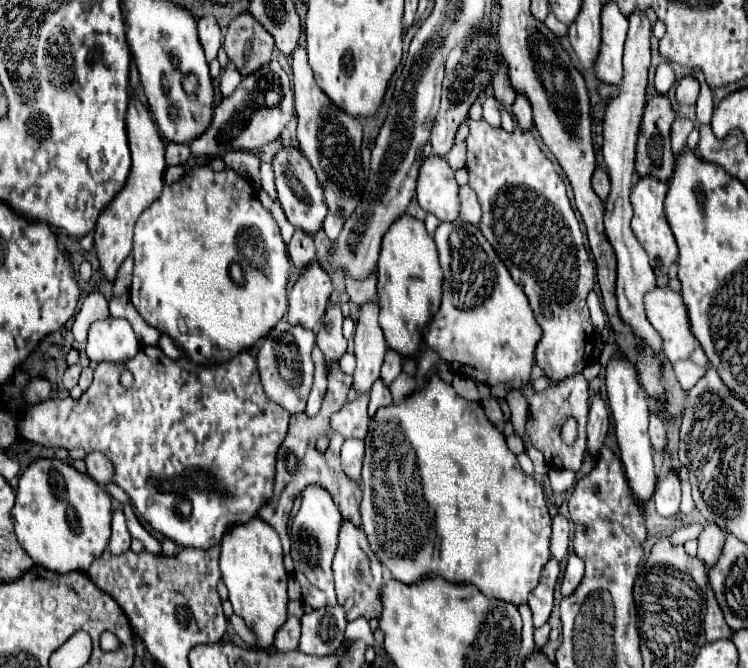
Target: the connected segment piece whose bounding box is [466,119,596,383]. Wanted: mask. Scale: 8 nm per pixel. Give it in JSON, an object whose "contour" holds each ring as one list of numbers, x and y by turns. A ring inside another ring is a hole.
{"contour":[[486,119,468,121,470,135,466,139,468,147,468,175,470,187,476,191,482,205,482,219,478,223,482,235,500,255,502,263,508,267,512,279,522,285,528,303,534,311,536,321,542,327,542,339,536,345,536,363,546,371,546,375,556,383,560,379,582,373,582,369,594,357,594,327,586,307,586,295,594,287,594,265,586,253,580,223,570,207,566,195,566,183,556,173,552,161,542,153,532,133,522,131,518,125,512,133,502,127,492,127]]}

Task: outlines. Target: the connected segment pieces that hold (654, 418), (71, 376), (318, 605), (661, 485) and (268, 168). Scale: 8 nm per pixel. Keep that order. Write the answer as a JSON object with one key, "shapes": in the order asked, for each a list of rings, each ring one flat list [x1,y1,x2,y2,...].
{"shapes":[[[656,413,650,415,650,441,652,441,654,449,660,449,660,451,666,445,666,425,664,425,662,417]],[[70,365,64,373,64,387,70,391,76,383,78,383,78,377,80,377,80,371,82,371,82,365]],[[320,485,306,487,296,499,288,521,288,535,292,541,292,559,294,559,294,577,302,587,302,599,312,609,322,609,336,605,334,579,332,579,332,557,338,545,338,529,342,515,332,499]],[[668,473,664,479,658,481,656,493,656,511,662,517,674,517,680,511,680,501,682,501,682,489,680,489,680,479,672,473]],[[262,161,260,163,260,179,262,179,262,187,270,193,270,197,276,197,276,189,272,187,274,185,274,175,272,175,272,165,270,163,266,163,266,161]]]}

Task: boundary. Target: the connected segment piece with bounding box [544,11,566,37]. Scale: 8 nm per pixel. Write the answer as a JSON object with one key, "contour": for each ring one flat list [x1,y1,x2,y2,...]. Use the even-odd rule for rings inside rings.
{"contour":[[550,11,548,13,548,17,546,17,546,21,544,21,544,25,556,35,556,37,562,37,564,33,566,33,566,25,562,25,562,21,558,21,556,19,556,15]]}

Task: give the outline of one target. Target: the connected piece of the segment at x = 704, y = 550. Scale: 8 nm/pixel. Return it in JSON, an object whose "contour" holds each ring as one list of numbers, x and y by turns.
{"contour":[[708,525,698,537,698,557,706,565,714,565,718,561,718,555,722,553,722,545,726,539,726,531,722,531,718,525]]}

